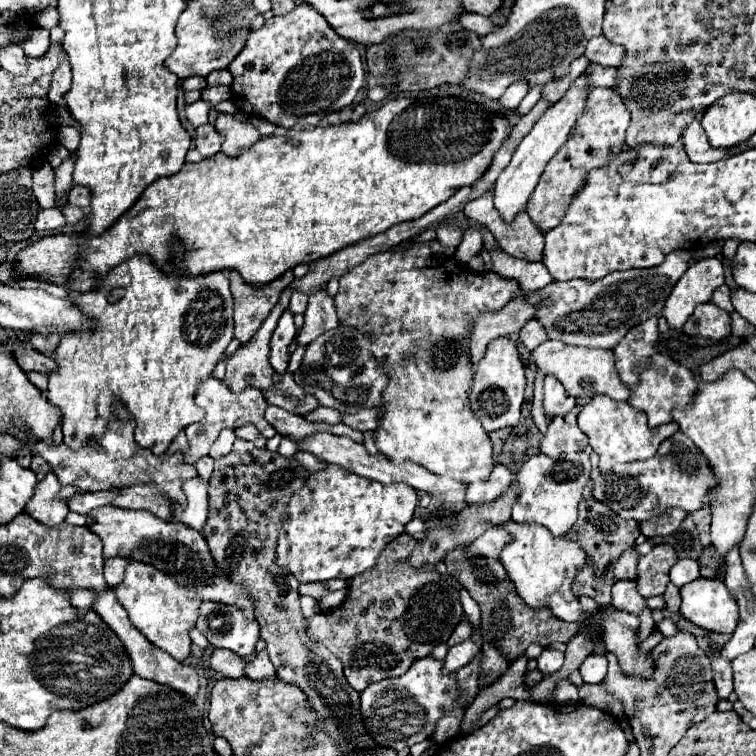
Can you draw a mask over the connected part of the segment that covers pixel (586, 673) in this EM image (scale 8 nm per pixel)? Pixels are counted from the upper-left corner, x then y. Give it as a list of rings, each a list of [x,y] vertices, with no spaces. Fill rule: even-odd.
[[[605,654],[587,656],[587,660],[581,664],[579,672],[581,672],[583,680],[589,682],[589,684],[601,682],[605,678],[605,674],[607,674],[607,658],[605,658]]]

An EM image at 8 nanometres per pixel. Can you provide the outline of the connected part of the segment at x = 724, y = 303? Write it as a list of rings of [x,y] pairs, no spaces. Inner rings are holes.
[[[723,284],[723,286],[719,286],[715,292],[713,292],[713,298],[711,298],[711,302],[713,304],[717,304],[717,306],[721,306],[721,308],[725,308],[727,312],[733,312],[735,308],[733,308],[733,304],[731,304],[731,292],[729,292],[729,288]]]

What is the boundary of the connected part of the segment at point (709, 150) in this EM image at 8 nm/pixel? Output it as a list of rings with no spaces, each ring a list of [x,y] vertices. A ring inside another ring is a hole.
[[[697,120],[685,128],[681,140],[685,142],[685,152],[693,162],[719,162],[731,156],[731,148],[713,148],[709,144],[703,126]]]

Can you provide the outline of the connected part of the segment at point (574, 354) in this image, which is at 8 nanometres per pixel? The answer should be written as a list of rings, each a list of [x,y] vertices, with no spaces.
[[[545,340],[531,352],[529,362],[543,370],[547,376],[555,376],[575,398],[593,398],[597,394],[607,394],[613,400],[629,398],[627,386],[623,386],[623,382],[617,376],[615,356],[611,356],[611,350],[591,350],[583,346],[567,346],[557,340]]]

